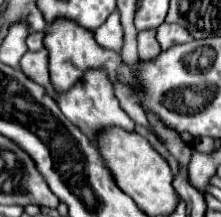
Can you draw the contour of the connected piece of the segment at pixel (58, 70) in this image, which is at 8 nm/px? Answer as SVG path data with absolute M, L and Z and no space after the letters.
M56 20L52 26L48 26L48 34L46 34L46 38L44 38L44 44L46 44L48 52L50 52L50 82L52 82L52 88L54 88L58 94L64 94L64 92L68 92L74 84L78 84L88 68L102 68L102 70L106 70L108 80L110 80L112 86L114 86L114 94L116 94L116 98L120 100L122 110L124 110L126 114L138 116L136 120L142 120L144 126L148 124L146 114L140 110L140 104L136 102L136 96L134 96L132 88L128 88L128 84L120 82L120 78L118 78L118 70L116 70L116 68L120 68L122 58L118 56L118 52L102 48L102 46L94 40L94 34L92 34L90 30L78 26L78 24L72 22L72 20Z

